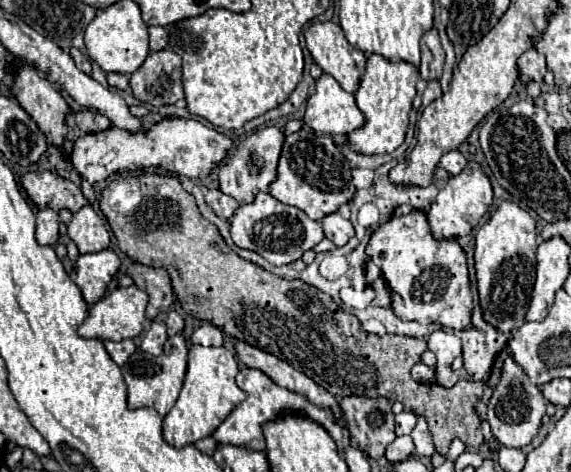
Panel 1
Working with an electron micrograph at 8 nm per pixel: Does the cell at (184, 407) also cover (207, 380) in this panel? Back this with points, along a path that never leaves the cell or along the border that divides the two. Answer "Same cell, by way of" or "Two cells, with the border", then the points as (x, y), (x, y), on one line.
Same cell, by way of (196, 396)

